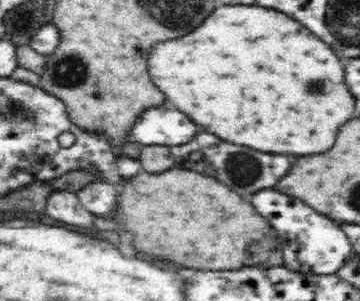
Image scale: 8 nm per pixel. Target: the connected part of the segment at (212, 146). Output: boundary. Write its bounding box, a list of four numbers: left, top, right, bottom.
[172,133,290,195]

